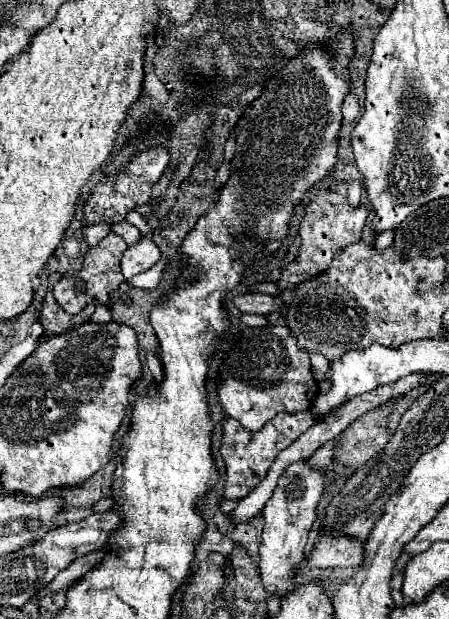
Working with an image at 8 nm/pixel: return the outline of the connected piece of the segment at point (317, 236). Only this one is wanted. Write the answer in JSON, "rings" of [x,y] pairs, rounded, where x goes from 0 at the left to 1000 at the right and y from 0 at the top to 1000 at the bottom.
{"rings":[[[722,305],[695,309],[686,315],[686,331],[682,331],[673,357],[668,357],[673,396],[668,396],[655,422],[646,428],[637,428],[633,441],[615,454],[619,470],[637,470],[677,451],[717,441],[731,431],[731,425],[739,422],[739,412],[748,412],[748,405],[757,405],[757,399],[802,389],[815,351],[820,351],[815,334],[806,334],[806,331],[788,334],[775,325],[775,318],[766,318],[748,309],[722,309]]]}

